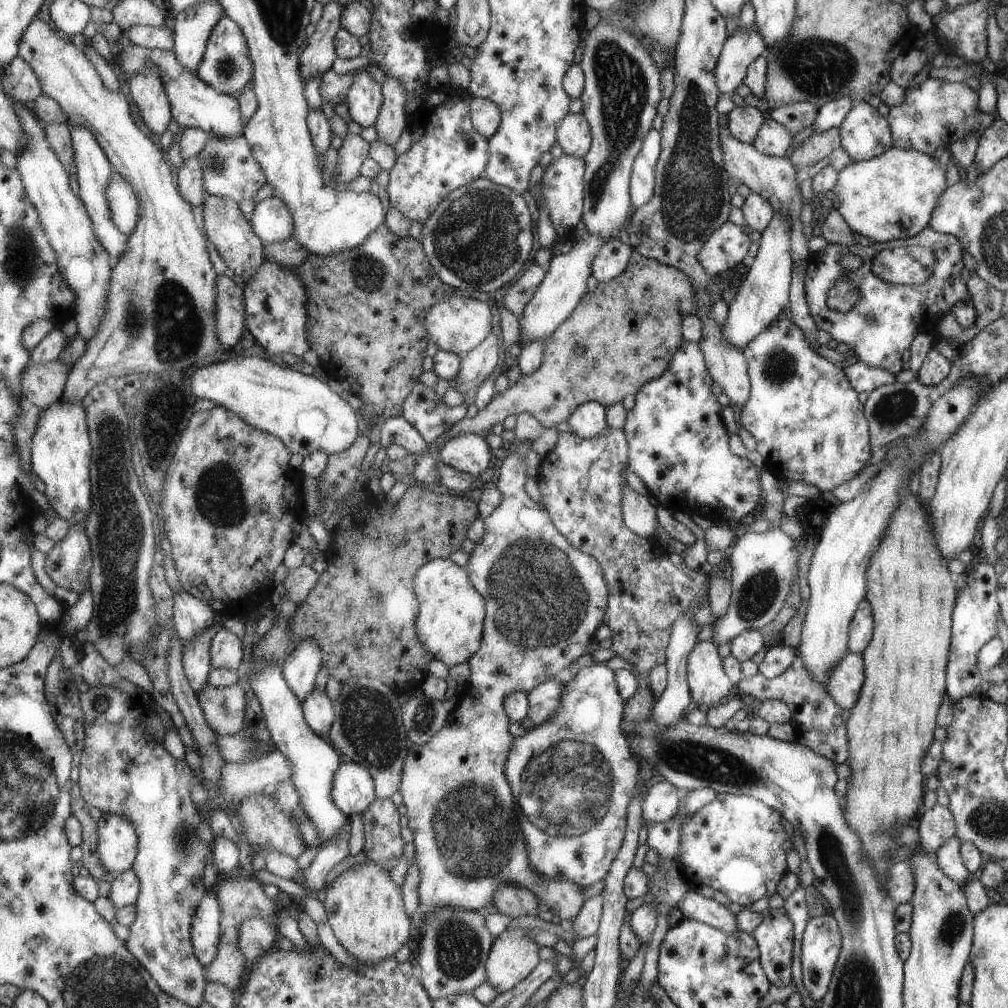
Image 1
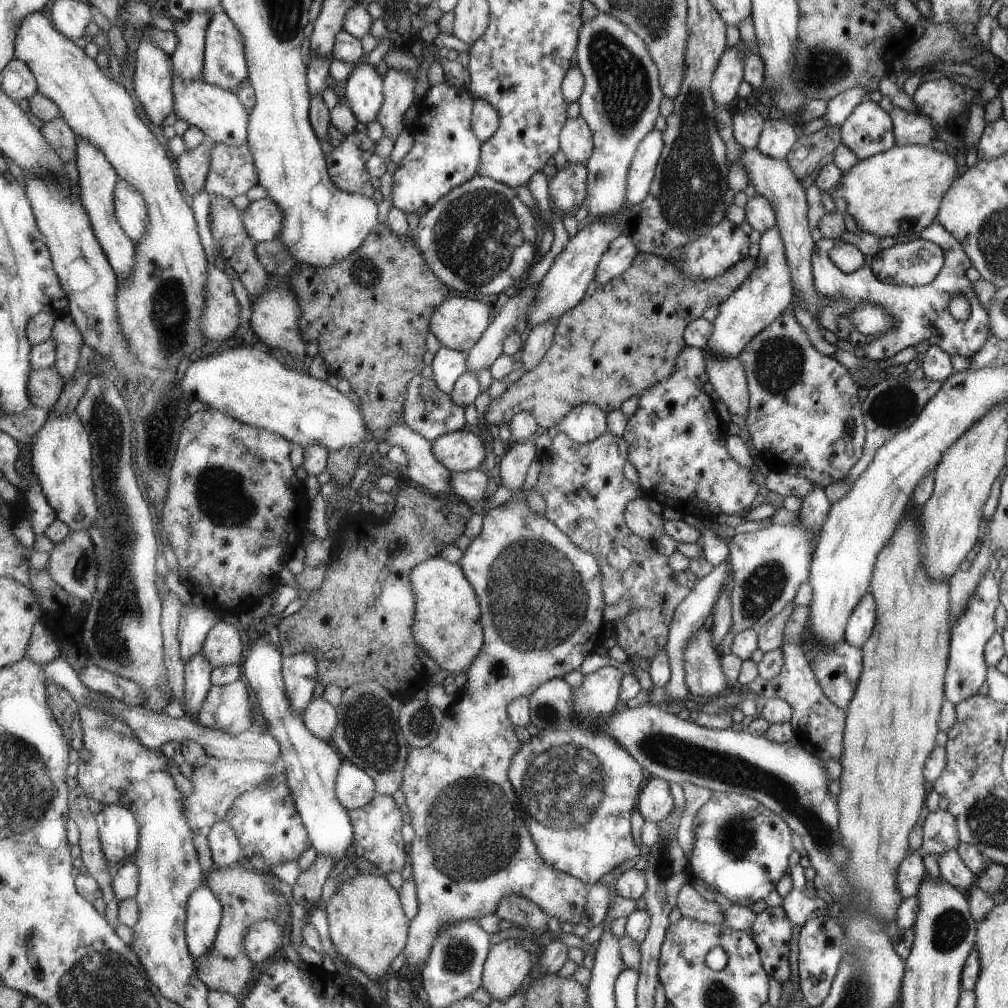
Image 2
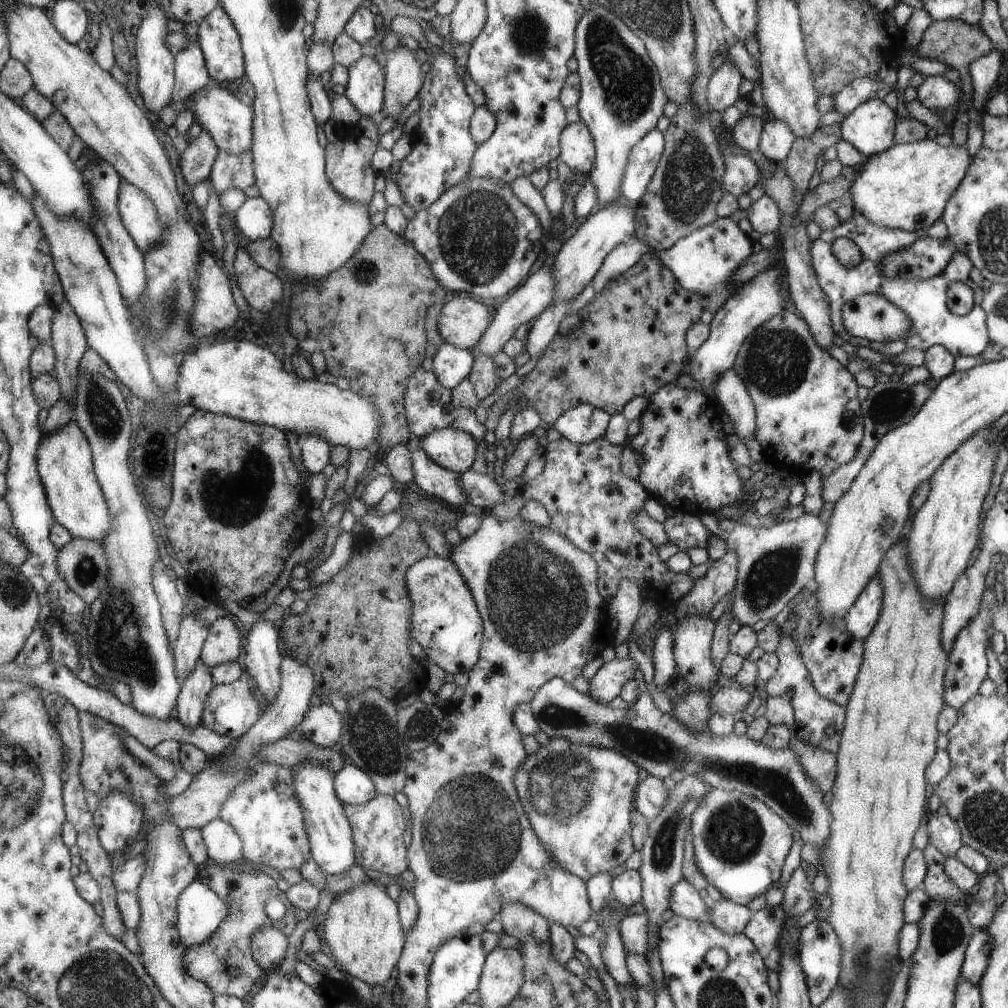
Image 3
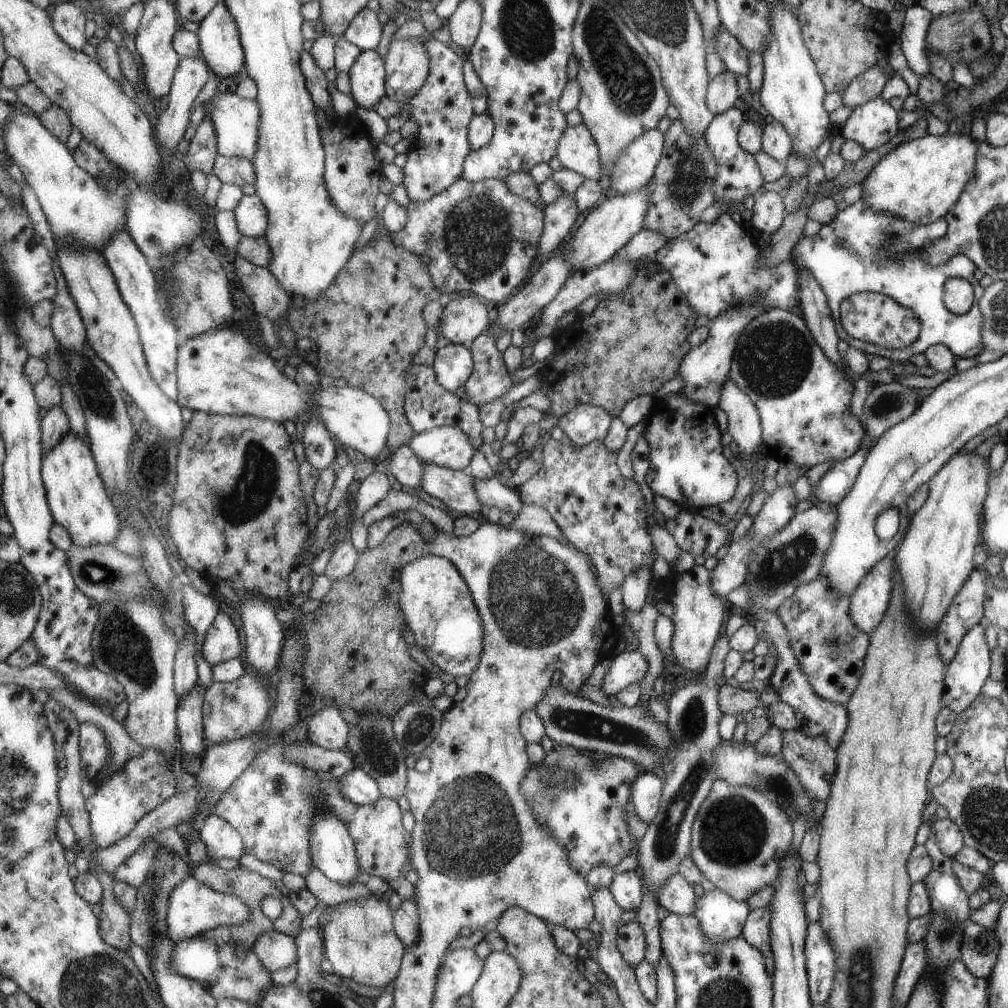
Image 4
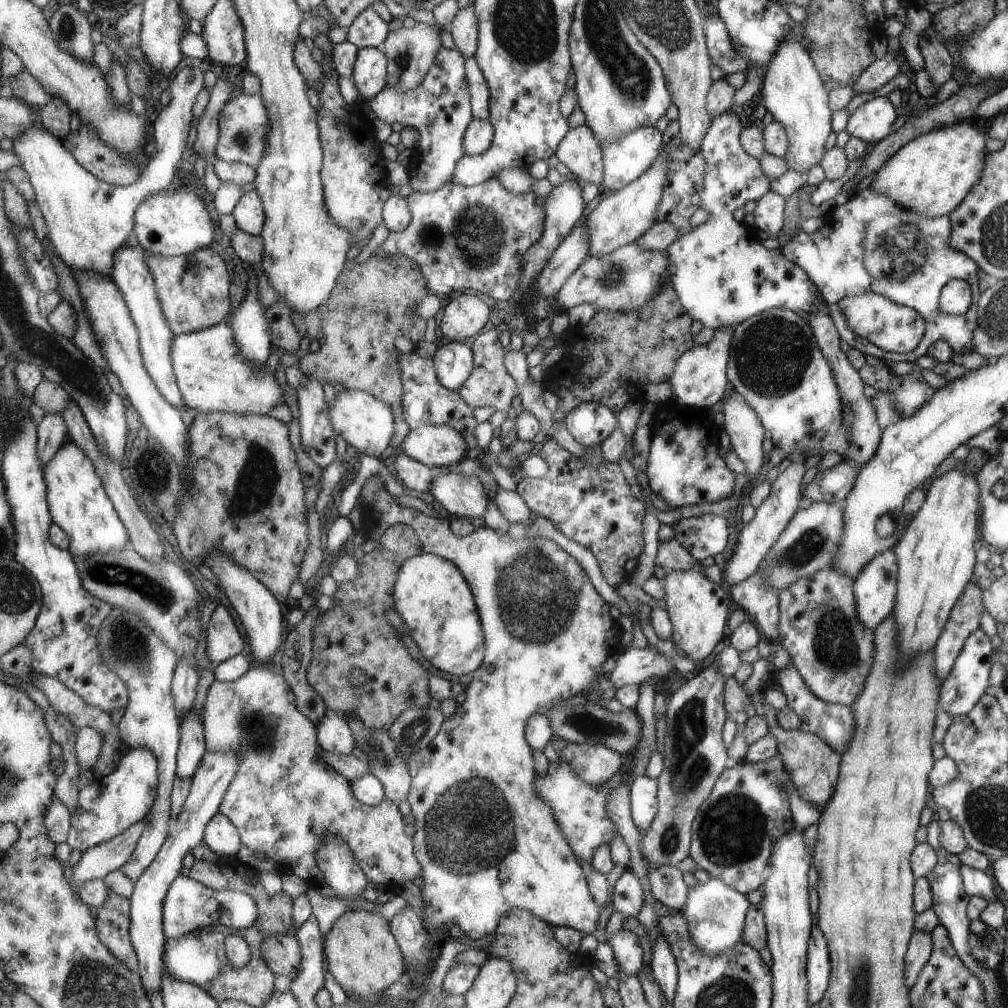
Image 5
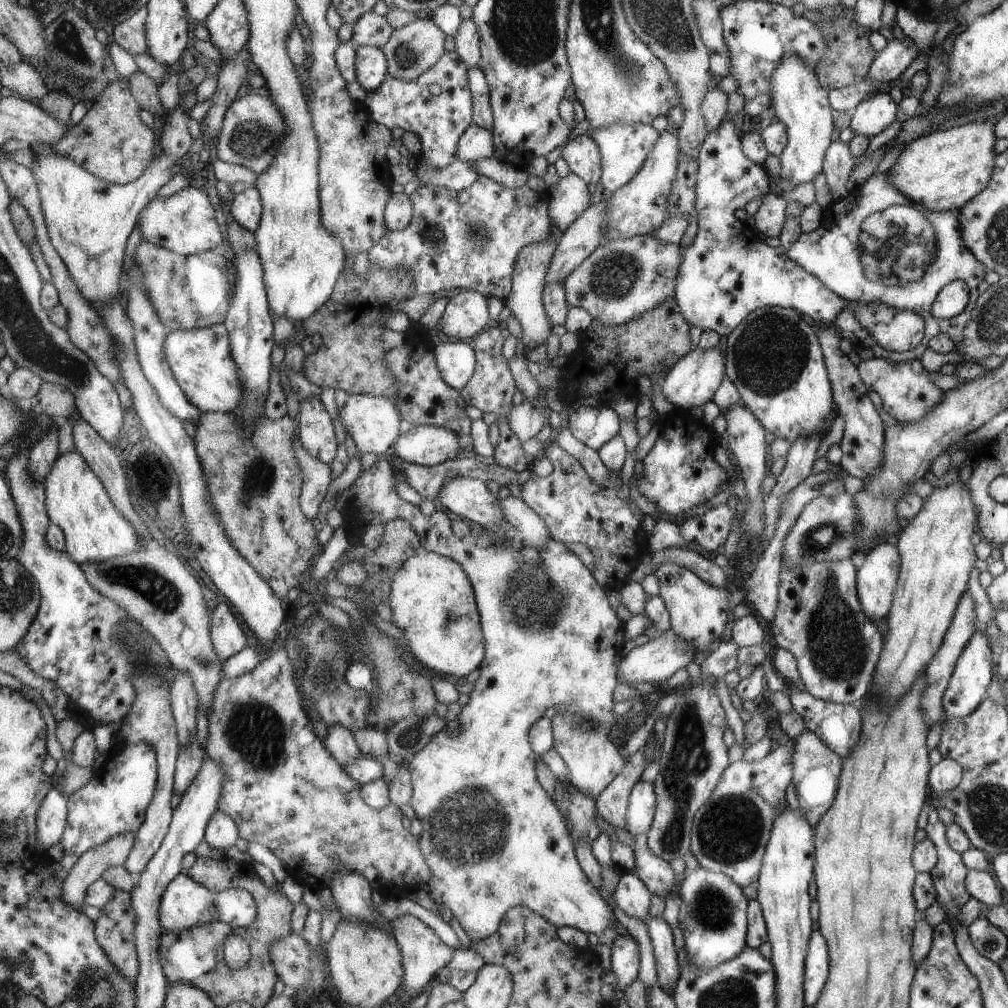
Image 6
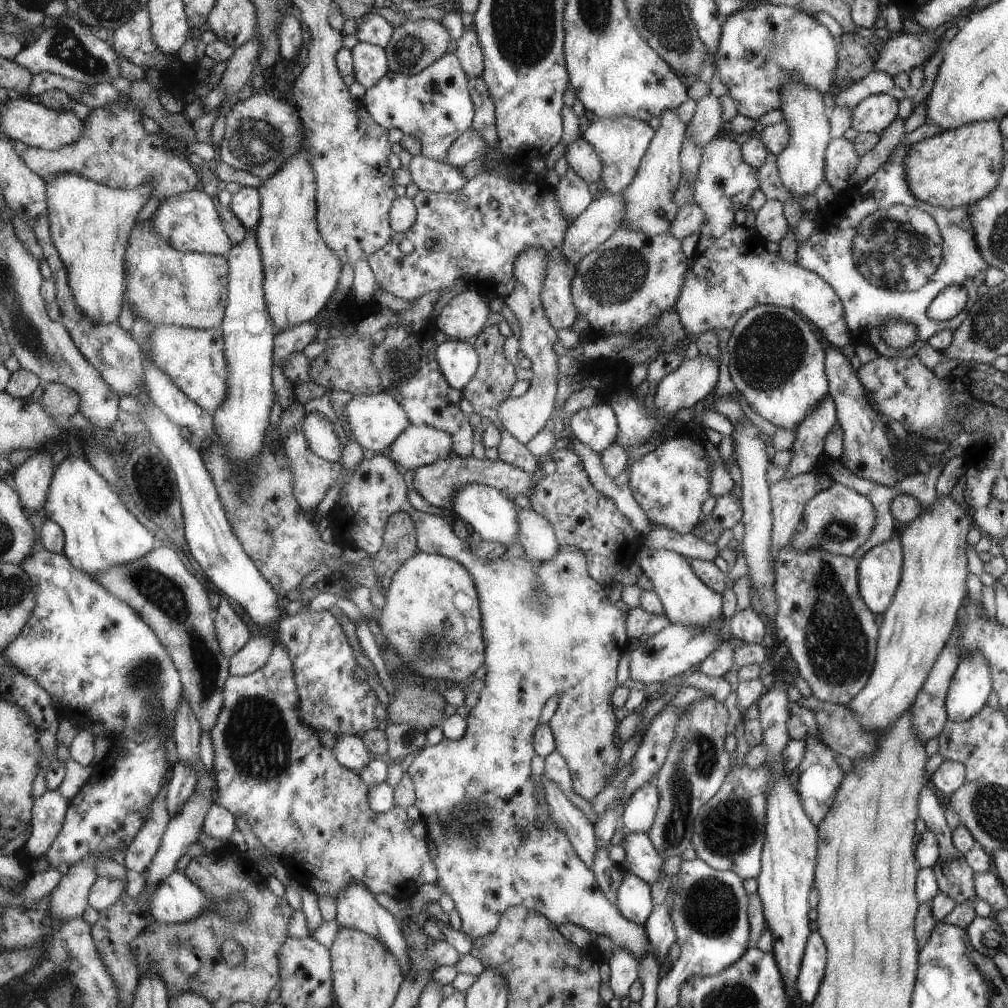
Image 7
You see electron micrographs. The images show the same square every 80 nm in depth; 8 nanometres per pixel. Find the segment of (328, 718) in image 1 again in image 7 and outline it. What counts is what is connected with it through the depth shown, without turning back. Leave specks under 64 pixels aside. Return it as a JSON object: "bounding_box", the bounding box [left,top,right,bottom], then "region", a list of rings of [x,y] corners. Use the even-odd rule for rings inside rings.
{"bounding_box":[333,734,375,774],"region":[[[342,734],[335,737],[333,752],[344,767],[360,774],[368,762],[375,759],[360,736]]]}

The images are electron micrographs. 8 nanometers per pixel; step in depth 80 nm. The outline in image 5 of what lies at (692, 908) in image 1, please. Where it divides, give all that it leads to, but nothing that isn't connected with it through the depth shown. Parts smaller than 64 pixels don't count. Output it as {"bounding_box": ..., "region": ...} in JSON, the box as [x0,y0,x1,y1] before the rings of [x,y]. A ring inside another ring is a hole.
{"bounding_box":[646,862,688,911],"region":[[[646,862],[650,891],[661,904],[674,911],[683,910],[688,896],[688,885],[677,867],[655,867]]]}

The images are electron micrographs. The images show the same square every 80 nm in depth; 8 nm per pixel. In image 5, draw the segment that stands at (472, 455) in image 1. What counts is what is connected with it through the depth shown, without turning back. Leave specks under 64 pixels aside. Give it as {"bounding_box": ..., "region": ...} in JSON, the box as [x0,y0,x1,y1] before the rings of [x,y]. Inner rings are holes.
{"bounding_box":[401,425,469,467],"region":[[[423,425],[412,429],[401,450],[430,467],[450,467],[464,460],[469,450],[461,431],[447,425]]]}

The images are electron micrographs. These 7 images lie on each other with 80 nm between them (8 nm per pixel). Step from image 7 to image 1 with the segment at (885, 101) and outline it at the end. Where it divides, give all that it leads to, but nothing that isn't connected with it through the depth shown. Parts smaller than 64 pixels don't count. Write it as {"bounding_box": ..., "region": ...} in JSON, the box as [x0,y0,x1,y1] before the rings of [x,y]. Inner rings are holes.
{"bounding_box":[838,103,892,161],"region":[[[869,103],[853,104],[839,124],[838,133],[840,147],[850,156],[851,161],[869,160],[892,147],[892,136],[887,119],[880,116],[876,108],[871,107]]]}

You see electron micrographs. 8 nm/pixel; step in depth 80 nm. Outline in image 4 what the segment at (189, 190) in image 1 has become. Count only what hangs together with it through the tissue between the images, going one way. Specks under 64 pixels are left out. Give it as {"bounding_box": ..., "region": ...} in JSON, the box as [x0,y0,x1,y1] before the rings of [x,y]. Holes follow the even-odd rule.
{"bounding_box":[180,112,220,175],"region":[[[210,112],[205,116],[189,142],[189,152],[182,156],[180,163],[189,172],[201,170],[206,175],[214,172],[216,158],[220,152],[217,131]]]}

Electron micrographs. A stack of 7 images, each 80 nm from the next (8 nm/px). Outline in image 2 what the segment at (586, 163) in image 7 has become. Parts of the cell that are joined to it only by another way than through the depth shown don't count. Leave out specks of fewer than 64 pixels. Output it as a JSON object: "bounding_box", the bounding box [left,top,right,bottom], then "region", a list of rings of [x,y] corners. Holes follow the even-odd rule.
{"bounding_box":[560,118,592,163],"region":[[[568,118],[560,134],[560,143],[569,163],[583,163],[592,154],[592,129],[584,118]]]}

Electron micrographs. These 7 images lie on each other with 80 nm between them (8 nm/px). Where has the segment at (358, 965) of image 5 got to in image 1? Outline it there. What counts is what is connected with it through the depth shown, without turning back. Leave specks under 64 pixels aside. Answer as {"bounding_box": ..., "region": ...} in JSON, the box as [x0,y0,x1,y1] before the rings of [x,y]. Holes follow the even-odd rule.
{"bounding_box":[323,860,411,963],"region":[[[367,860],[362,865],[356,865],[343,871],[326,888],[323,904],[327,912],[327,921],[331,926],[337,941],[361,963],[376,963],[392,957],[401,950],[401,946],[411,939],[411,920],[410,914],[405,912],[405,899],[402,886],[399,886],[389,869],[381,863]]]}

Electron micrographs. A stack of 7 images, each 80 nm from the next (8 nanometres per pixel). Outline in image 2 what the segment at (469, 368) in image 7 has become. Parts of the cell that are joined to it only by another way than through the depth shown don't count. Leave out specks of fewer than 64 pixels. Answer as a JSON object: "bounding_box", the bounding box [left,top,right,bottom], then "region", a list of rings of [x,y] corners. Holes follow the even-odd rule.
{"bounding_box":[432,345,468,392],"region":[[[442,345],[432,361],[433,378],[441,390],[453,392],[457,380],[468,371],[468,352],[456,351]]]}

